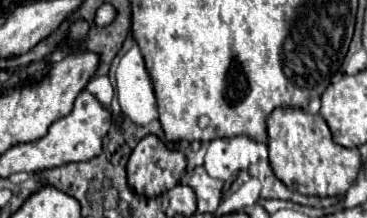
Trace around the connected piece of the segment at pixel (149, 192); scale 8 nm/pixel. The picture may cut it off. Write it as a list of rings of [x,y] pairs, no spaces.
[[[155,135],[143,137],[127,163],[127,185],[137,195],[153,199],[179,183],[185,155],[167,149]]]

